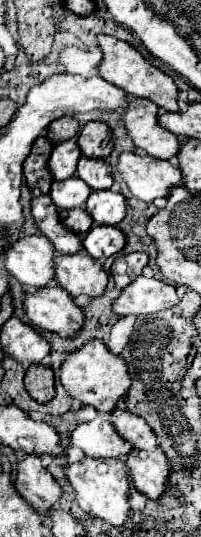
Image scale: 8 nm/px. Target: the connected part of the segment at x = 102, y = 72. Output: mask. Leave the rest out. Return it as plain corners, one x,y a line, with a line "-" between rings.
98,35
98,47
102,51
102,61
98,63
98,75
102,79
112,81
116,87
124,89
128,95
150,99
164,111
178,111
178,103
176,103
178,87
174,85
172,77
164,75
160,69
156,69
152,63
148,63
140,51
136,51
130,43
120,41
112,35

